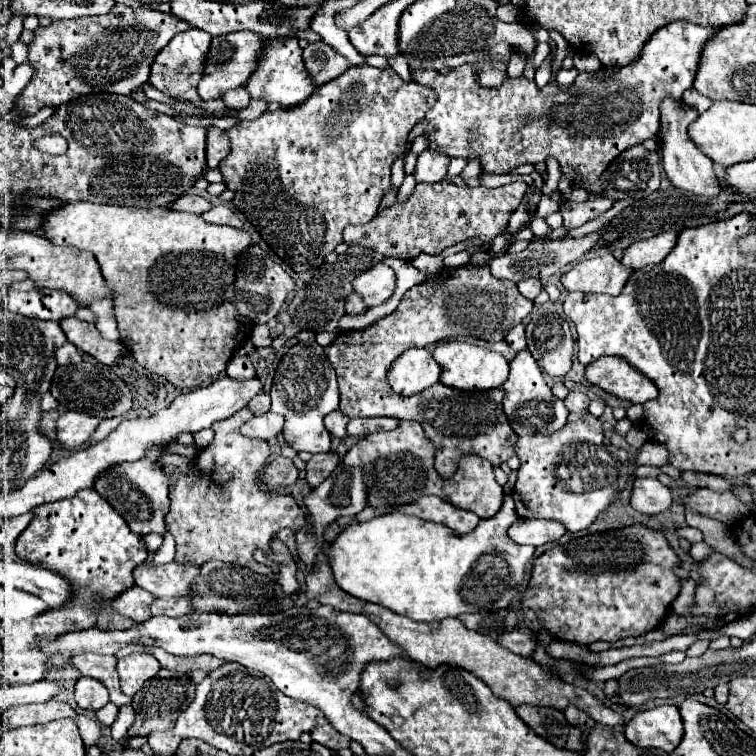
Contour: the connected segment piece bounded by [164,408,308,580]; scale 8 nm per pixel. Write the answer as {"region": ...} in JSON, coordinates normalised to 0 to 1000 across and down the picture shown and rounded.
{"region":[[[320,540],[312,545],[312,550],[304,550],[302,556],[291,556],[280,563],[286,571],[283,585],[265,595],[265,601],[257,606],[257,619],[251,627],[238,627],[233,643],[225,648],[225,675],[217,685],[222,704],[233,712],[233,743],[257,743],[262,749],[278,743],[278,741],[291,741],[302,746],[317,746],[327,751],[333,751],[336,757],[354,762],[364,767],[360,754],[333,738],[333,730],[339,725],[344,728],[357,728],[354,717],[365,704],[373,698],[386,698],[397,701],[407,696],[402,677],[397,669],[389,664],[386,656],[381,653],[368,653],[368,651],[352,651],[344,646],[344,627],[354,611],[357,603],[357,590],[349,582],[333,582],[325,579],[315,571],[320,558],[325,558],[333,550],[328,540]]]}

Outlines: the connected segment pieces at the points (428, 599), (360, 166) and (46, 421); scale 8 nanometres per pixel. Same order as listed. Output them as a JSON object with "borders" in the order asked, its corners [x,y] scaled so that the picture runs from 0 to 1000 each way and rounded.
{"borders":[[[[667,656],[667,667],[661,677],[646,688],[635,688],[630,701],[622,706],[603,706],[587,693],[566,690],[550,683],[519,677],[508,683],[497,683],[487,690],[466,690],[458,701],[452,701],[444,714],[431,722],[431,738],[439,751],[444,772],[484,796],[497,796],[519,810],[540,815],[553,823],[574,823],[585,817],[601,817],[616,810],[648,810],[669,804],[680,788],[688,786],[688,772],[693,767],[696,746],[704,743],[706,725],[688,722],[677,717],[669,706],[672,696],[683,688],[683,675],[677,656]]],[[[476,85],[476,87],[463,87],[452,101],[447,101],[444,106],[437,106],[434,111],[418,114],[418,119],[413,122],[413,127],[407,132],[402,132],[399,138],[389,140],[389,143],[373,143],[365,148],[349,148],[344,156],[339,159],[317,159],[312,167],[302,169],[299,177],[304,183],[304,204],[291,214],[291,228],[296,233],[296,243],[302,251],[310,254],[310,265],[307,270],[331,291],[331,296],[341,304],[341,310],[347,312],[347,317],[389,357],[389,360],[405,360],[405,357],[415,357],[421,354],[431,336],[437,336],[450,320],[452,320],[452,304],[460,296],[487,296],[497,280],[500,272],[508,262],[508,257],[516,251],[516,222],[521,217],[521,212],[534,204],[537,198],[537,185],[542,172],[548,169],[548,164],[553,164],[561,151],[574,140],[577,135],[577,122],[566,114],[550,111],[550,108],[534,108],[521,93],[503,93],[487,85]]],[[[74,542],[56,548],[56,571],[66,582],[74,582],[74,556],[77,556],[77,550],[79,550],[79,545],[74,545]]]]}

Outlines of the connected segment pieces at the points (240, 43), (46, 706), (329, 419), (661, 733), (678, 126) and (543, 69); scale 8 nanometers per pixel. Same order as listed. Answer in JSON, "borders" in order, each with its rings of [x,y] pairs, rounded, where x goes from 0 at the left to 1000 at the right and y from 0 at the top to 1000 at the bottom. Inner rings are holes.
{"borders":[[[[312,42],[312,45],[280,50],[278,69],[272,77],[272,90],[270,90],[270,103],[262,111],[265,130],[267,132],[286,132],[299,119],[323,114],[328,108],[328,103],[333,101],[333,95],[339,93],[339,85],[344,79],[344,69],[354,53],[357,53],[354,48],[344,48],[336,42]]],[[[63,926],[56,931],[32,931],[32,934],[19,934],[11,939],[13,950],[13,963],[24,960],[37,960],[37,958],[58,958],[66,952],[77,950],[98,950],[101,939],[93,937],[85,929],[77,926]]],[[[442,542],[439,548],[434,548],[429,553],[429,561],[434,566],[434,571],[439,577],[447,577],[447,579],[458,579],[458,561],[460,561],[460,550],[455,550],[450,542]]],[[[881,931],[841,944],[825,971],[831,981],[847,989],[873,989],[878,995],[889,995],[905,974],[905,958],[897,937]]],[[[881,127],[881,132],[873,138],[873,185],[876,185],[876,214],[878,225],[886,235],[886,241],[894,249],[918,254],[918,257],[934,257],[934,259],[947,259],[955,249],[947,243],[947,230],[942,222],[942,212],[931,206],[921,190],[910,183],[910,167],[918,161],[923,153],[921,143],[913,138],[905,138],[902,132],[889,132],[889,127]]],[[[728,53],[725,58],[728,58],[728,63],[730,63],[730,71],[728,71],[728,77],[720,79],[708,94],[706,106],[709,106],[712,116],[720,116],[720,114],[728,108],[728,103],[730,103],[730,77],[733,77],[733,66],[735,66],[735,56]]]]}

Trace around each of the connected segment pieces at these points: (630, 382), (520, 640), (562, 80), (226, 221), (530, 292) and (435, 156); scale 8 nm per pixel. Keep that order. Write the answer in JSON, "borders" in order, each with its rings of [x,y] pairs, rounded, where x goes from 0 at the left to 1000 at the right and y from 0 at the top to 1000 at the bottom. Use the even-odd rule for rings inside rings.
{"borders":[[[[802,471],[778,481],[772,500],[780,508],[807,519],[810,524],[831,529],[836,534],[852,534],[854,529],[870,524],[870,513],[862,503],[849,497],[844,489],[828,481],[828,476],[815,471]]],[[[688,833],[661,839],[659,849],[667,852],[667,857],[675,857],[677,862],[688,868],[704,868],[709,857],[709,841],[704,836],[688,836]]],[[[741,90],[738,98],[735,98],[735,108],[738,108],[741,114],[754,114],[762,101],[765,101],[765,93],[762,93],[762,90],[754,90],[754,93]]],[[[283,272],[280,278],[275,278],[272,283],[267,283],[267,288],[275,296],[291,296],[291,299],[307,299],[307,302],[320,302],[320,294],[315,291],[315,286],[302,275],[302,272]]],[[[698,368],[698,370],[685,373],[685,384],[688,384],[688,389],[690,389],[690,392],[696,392],[698,397],[706,397],[706,394],[714,389],[717,376],[714,376],[714,370],[712,370],[712,368]]],[[[561,198],[553,206],[548,235],[550,235],[550,241],[558,241],[558,243],[563,243],[563,241],[566,243],[569,241],[582,241],[582,238],[590,235],[593,217],[595,217],[595,209],[593,206],[585,206],[582,201]]]]}

